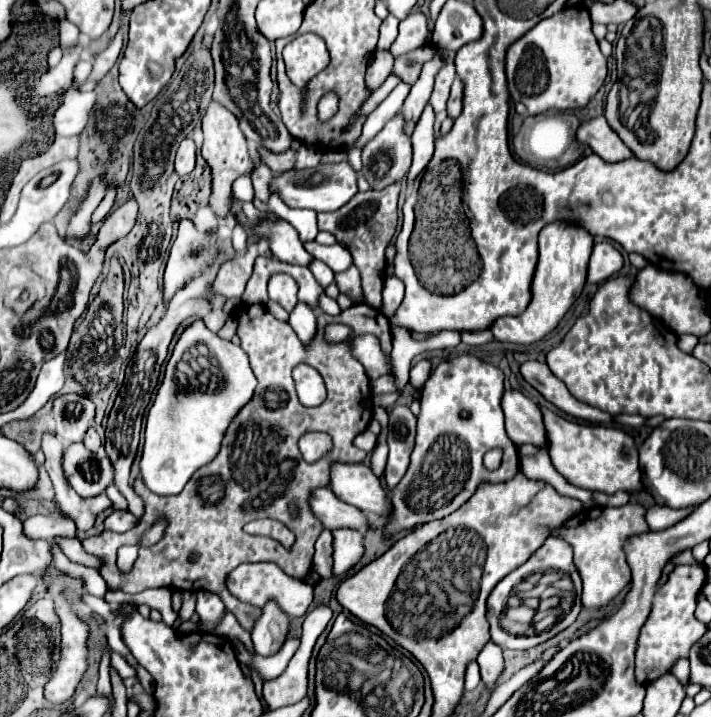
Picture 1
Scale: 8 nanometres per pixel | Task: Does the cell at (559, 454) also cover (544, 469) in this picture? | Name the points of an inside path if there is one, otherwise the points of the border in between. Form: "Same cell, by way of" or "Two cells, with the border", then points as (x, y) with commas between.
Two cells, with the border (545, 449), (545, 453), (549, 454), (552, 466), (570, 484), (591, 490), (592, 492)

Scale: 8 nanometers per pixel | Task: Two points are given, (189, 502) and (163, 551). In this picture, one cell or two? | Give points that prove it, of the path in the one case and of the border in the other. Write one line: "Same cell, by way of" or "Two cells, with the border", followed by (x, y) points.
Same cell, by way of (184, 551)

